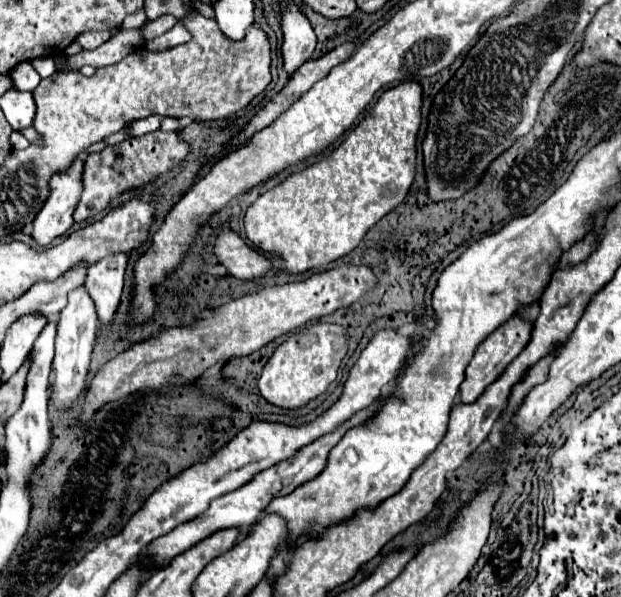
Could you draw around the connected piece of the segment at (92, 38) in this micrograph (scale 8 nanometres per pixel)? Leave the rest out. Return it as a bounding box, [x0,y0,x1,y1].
[76,31,112,49]

